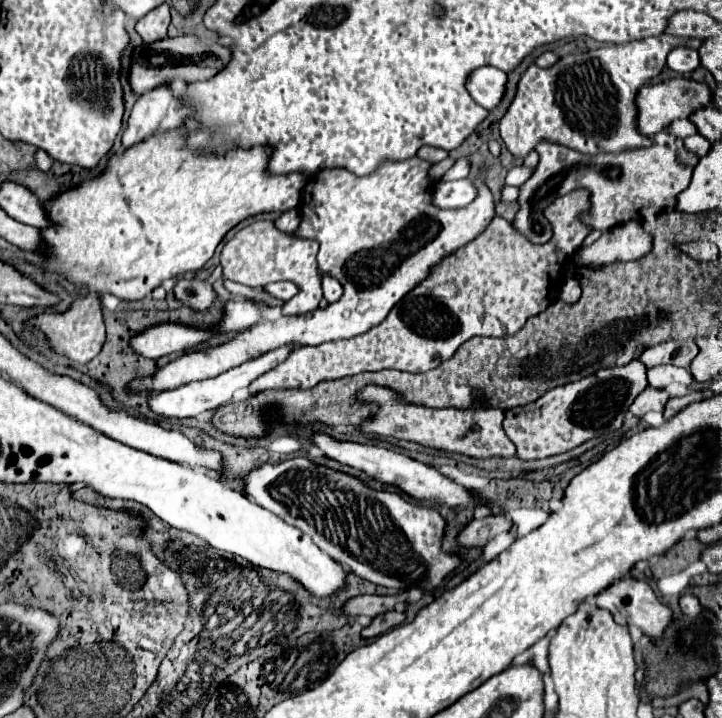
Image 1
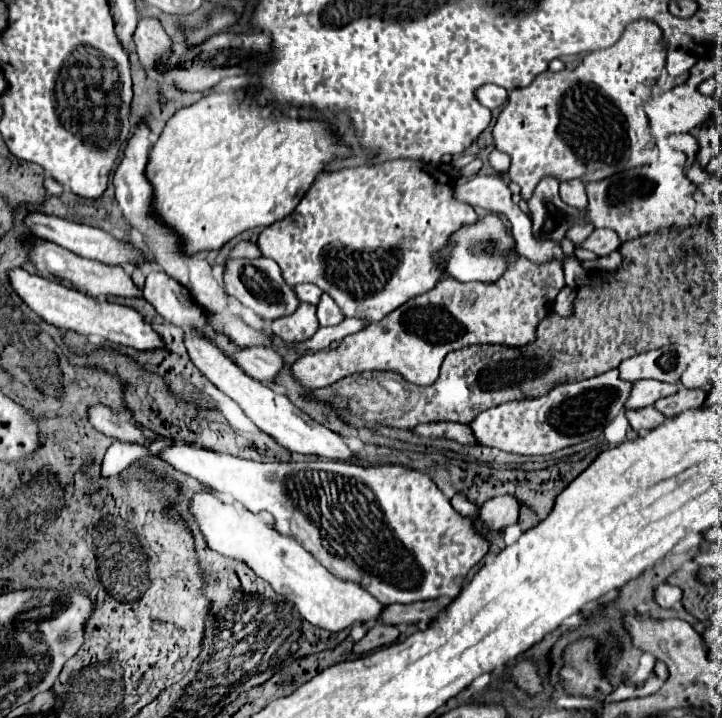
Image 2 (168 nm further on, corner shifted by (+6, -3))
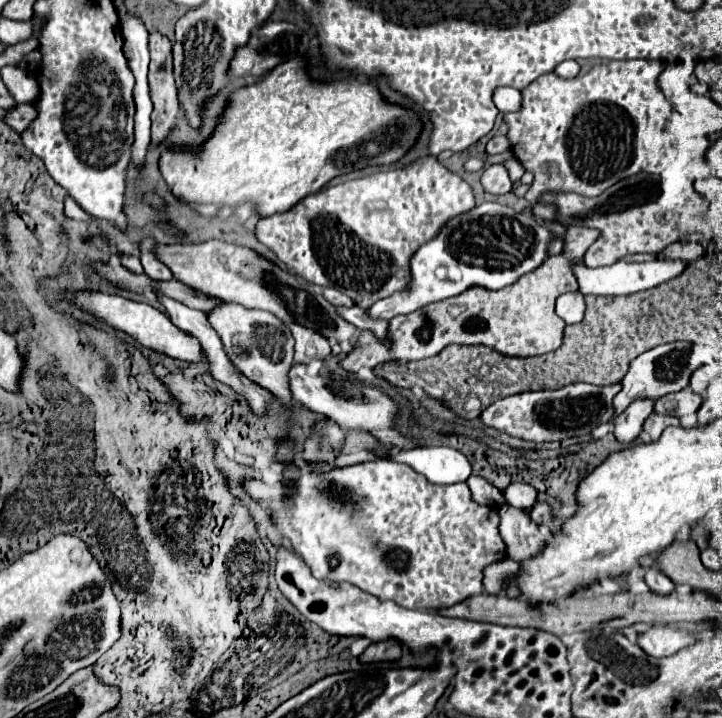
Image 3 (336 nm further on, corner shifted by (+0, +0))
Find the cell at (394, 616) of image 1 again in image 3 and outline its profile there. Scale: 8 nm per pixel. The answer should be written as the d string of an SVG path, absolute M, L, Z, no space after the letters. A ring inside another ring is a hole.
M380 641L380 643L372 643L362 655L360 655L360 663L394 663L402 657L402 649L398 647L398 643L394 641Z

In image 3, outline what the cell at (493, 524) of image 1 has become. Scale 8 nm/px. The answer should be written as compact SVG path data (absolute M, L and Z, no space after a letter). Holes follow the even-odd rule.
M512 483L504 489L506 503L516 509L530 509L536 501L536 495L538 491L528 483Z

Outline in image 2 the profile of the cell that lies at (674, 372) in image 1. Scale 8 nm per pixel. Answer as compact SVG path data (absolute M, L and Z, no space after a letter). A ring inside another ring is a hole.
M640 380L634 384L626 408L642 408L654 404L658 398L668 394L676 394L678 386L674 382L656 382L656 380Z

